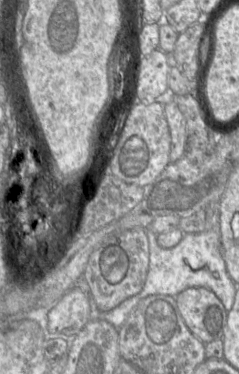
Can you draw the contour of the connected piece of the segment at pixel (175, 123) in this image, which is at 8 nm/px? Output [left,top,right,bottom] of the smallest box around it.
[164,96,187,162]

